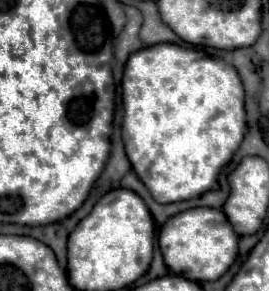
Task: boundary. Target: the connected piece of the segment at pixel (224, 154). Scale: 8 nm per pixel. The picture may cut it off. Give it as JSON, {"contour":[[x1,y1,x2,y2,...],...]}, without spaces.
{"contour":[[159,43,159,45,143,47,143,49,135,51,127,59,121,87,123,87,123,109,125,109,125,117,123,117,123,143,125,143,125,151,127,151,127,157,129,157,131,165,133,165,133,171,145,183,145,187,151,191,153,199,157,203,175,203,175,201,195,199,195,197,203,195,209,189,217,189,217,175,219,175,221,167,231,161,233,153,239,149,239,143,243,141,243,135,247,131,245,109,243,109,245,95,243,95,243,85,241,85,241,79,239,79,235,67,231,67,221,57,209,57,209,55,205,55,199,49,181,49,175,43]]}

